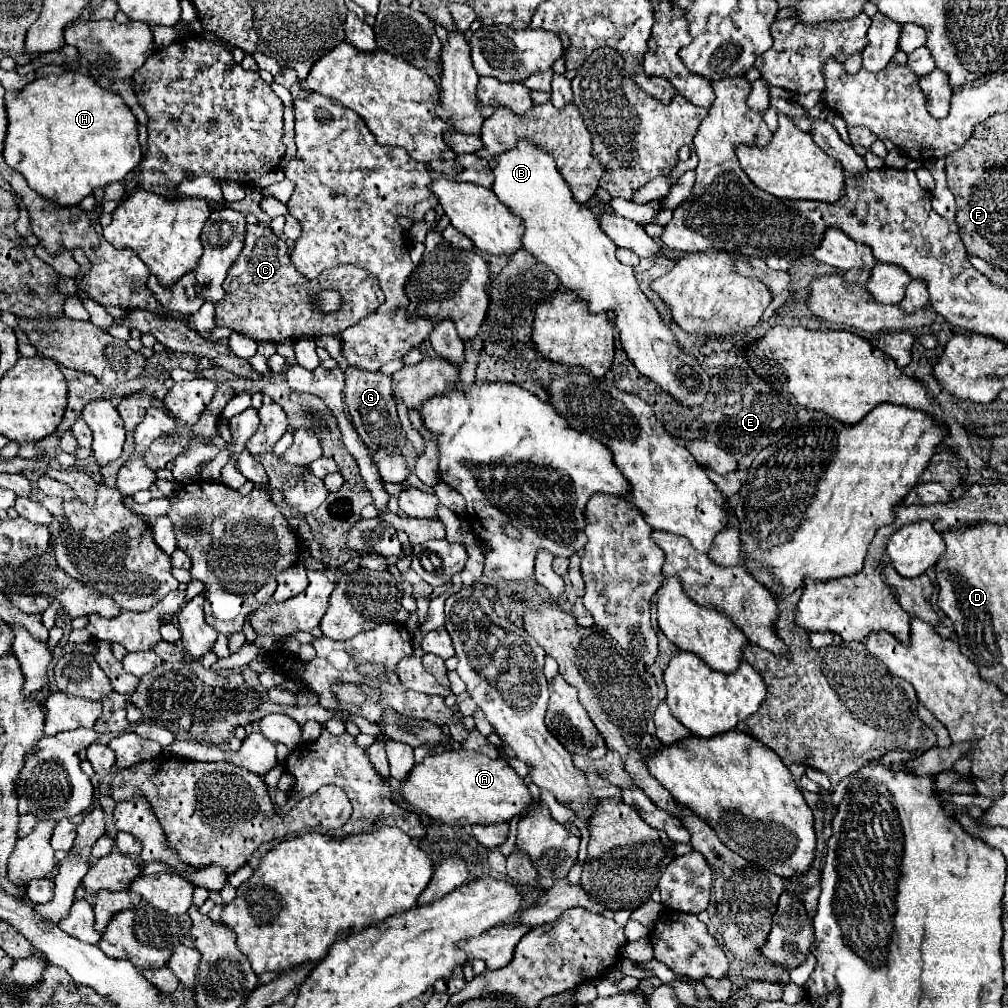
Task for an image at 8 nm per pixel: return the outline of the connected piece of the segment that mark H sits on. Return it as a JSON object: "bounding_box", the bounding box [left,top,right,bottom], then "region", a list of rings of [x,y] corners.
{"bounding_box":[4,71,142,205],"region":[[[66,71],[62,75],[46,75],[28,83],[16,99],[6,103],[8,137],[4,141],[6,163],[20,171],[28,185],[60,205],[78,205],[94,187],[106,187],[112,181],[122,181],[142,161],[138,143],[138,119],[124,99],[100,87],[90,75],[80,71]]]}

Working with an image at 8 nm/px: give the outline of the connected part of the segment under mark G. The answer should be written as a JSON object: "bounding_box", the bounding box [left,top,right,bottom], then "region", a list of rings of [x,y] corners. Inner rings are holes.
{"bounding_box":[344,369,406,451],"region":[[[348,369],[346,371],[346,387],[344,387],[344,401],[352,415],[354,429],[358,431],[360,439],[374,451],[394,451],[402,447],[406,441],[406,433],[402,431],[400,419],[396,415],[396,403],[392,397],[392,377],[384,375],[382,371],[362,371],[362,369]]]}

